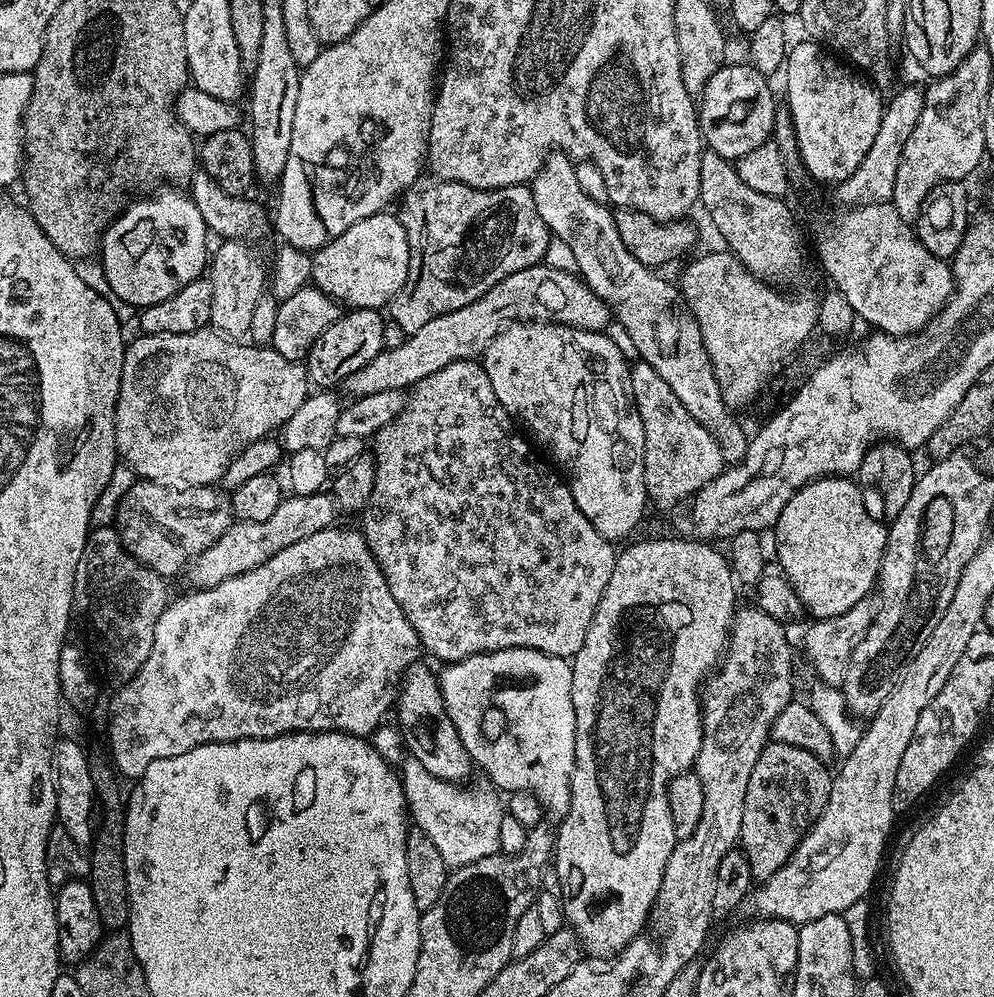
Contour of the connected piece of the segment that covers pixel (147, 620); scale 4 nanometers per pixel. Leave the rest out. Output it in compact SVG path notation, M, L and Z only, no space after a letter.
M93 527L88 533L88 541L82 550L82 558L76 567L76 590L74 608L84 615L88 628L92 631L92 648L108 675L112 686L125 684L150 658L150 646L154 646L154 626L162 614L162 610L170 602L165 577L159 576L153 568L147 568L138 558L134 558L125 550L115 527Z

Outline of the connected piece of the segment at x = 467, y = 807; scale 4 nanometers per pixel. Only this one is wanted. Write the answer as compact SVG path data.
M411 758L405 759L403 764L402 783L411 823L438 846L438 854L442 854L442 862L446 862L449 869L455 870L500 852L498 829L506 812L495 791L483 792L480 788L464 788L468 786L451 780L439 780L426 771L422 762Z

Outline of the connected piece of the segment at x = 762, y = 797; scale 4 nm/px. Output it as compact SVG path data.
M779 742L765 744L762 754L758 754L758 762L754 762L754 770L750 770L750 782L746 782L746 802L742 810L742 830L738 841L749 862L753 881L763 882L778 874L778 870L786 866L786 862L800 845L804 833L822 814L832 789L833 773L828 772L828 767L825 761L810 754L810 750L802 750L798 746Z

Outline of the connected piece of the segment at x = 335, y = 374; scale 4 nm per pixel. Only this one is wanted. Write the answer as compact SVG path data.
M353 308L345 311L326 329L319 338L314 342L314 346L309 350L306 357L306 367L308 369L308 379L317 389L332 390L337 386L343 385L350 378L350 374L354 374L358 370L362 370L362 366L366 366L366 362L370 362L377 354L384 351L384 325L385 317L380 317L381 313L375 308Z

